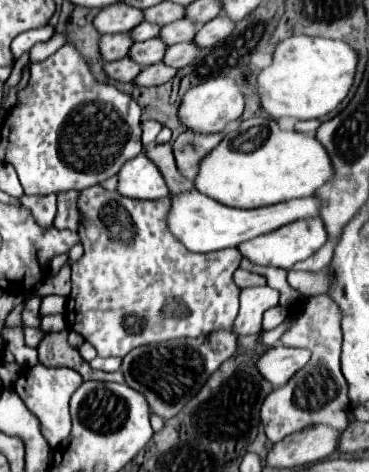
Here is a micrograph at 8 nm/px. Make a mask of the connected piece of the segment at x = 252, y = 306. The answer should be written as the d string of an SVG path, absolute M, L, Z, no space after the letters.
M270 286L244 288L240 292L240 312L232 322L232 330L238 336L258 334L262 330L262 314L268 308L278 306L280 292Z

